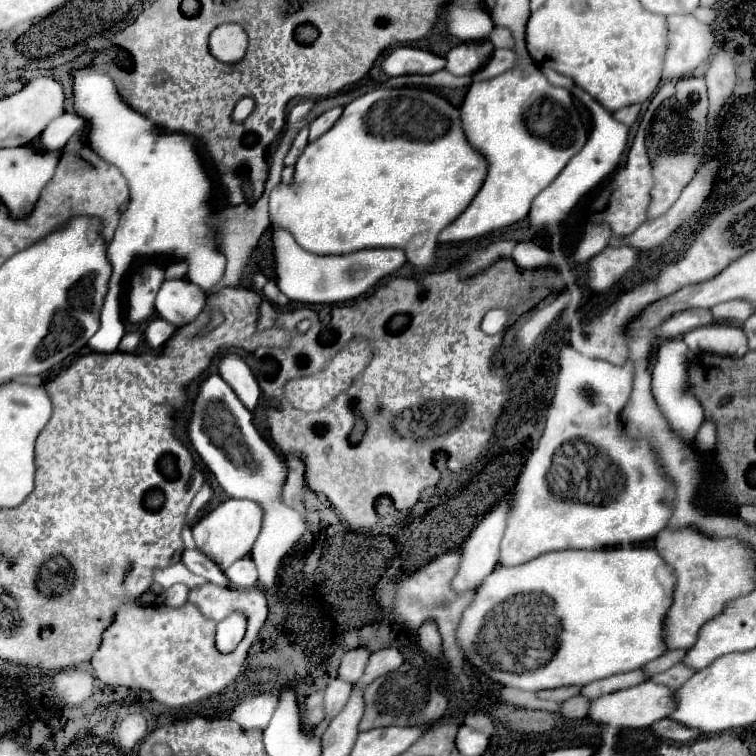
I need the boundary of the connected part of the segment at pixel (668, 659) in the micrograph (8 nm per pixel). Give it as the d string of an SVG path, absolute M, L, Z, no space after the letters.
M666 651L662 657L658 657L658 659L650 661L650 663L644 667L644 671L646 671L646 675L648 675L648 677L652 677L652 675L662 673L662 671L670 669L672 665L680 663L680 661L684 659L684 655L686 655L686 651Z

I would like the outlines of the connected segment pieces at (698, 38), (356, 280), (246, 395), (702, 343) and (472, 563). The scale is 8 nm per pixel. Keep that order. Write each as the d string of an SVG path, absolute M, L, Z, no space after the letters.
M692 15L668 17L668 51L664 61L662 81L682 79L696 67L706 63L718 45L710 25L700 23Z
M272 227L272 247L274 247L274 269L276 285L290 299L300 303L344 303L366 295L376 287L384 277L396 273L404 263L402 249L362 249L346 255L316 255L304 251L294 237L280 229Z
M226 355L220 359L220 377L232 387L232 391L238 395L238 399L248 407L248 411L254 411L258 407L260 399L260 387L256 377L252 375L250 367L236 355Z
M712 323L684 335L684 343L694 353L714 353L722 357L742 357L748 353L748 343L742 327L732 323Z
M502 501L494 511L490 511L482 523L474 529L470 539L462 549L462 563L452 587L462 593L466 589L476 589L488 573L494 571L500 557L500 541L506 527L508 501Z

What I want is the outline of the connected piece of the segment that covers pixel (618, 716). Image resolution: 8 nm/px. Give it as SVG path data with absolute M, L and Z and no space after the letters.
M644 681L636 687L628 687L624 691L614 691L614 693L608 693L608 695L594 699L590 705L590 719L598 721L598 723L630 727L630 729L650 727L654 721L668 717L676 709L674 695L676 695L676 691L666 685L658 685L654 681Z

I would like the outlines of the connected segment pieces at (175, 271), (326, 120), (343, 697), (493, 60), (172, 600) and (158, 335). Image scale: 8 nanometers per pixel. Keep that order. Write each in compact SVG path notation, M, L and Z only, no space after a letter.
M172 263L166 267L166 279L182 279L186 277L186 263Z
M334 107L334 109L322 113L322 115L310 125L310 139L308 139L308 141L314 141L314 139L318 139L320 135L324 135L324 133L340 119L340 115L342 115L342 107Z
M332 679L326 687L326 695L324 695L324 705L326 705L326 717L334 717L336 713L340 713L340 709L344 707L344 703L348 701L352 691L350 683L344 683L342 679Z
M494 51L494 55L490 57L490 63L486 63L482 69L478 69L472 75L472 81L484 81L490 77L496 77L508 69L512 69L516 65L516 55L512 51Z
M180 583L164 589L162 595L158 597L158 601L164 603L164 605L168 605L168 607L180 607L180 605L186 603L186 599L188 599L188 587L184 587Z
M154 317L148 321L146 329L144 329L144 339L148 341L148 345L152 349L158 349L160 345L164 345L164 341L170 339L170 335L176 331L176 327L172 327L172 323L168 323L166 319Z

